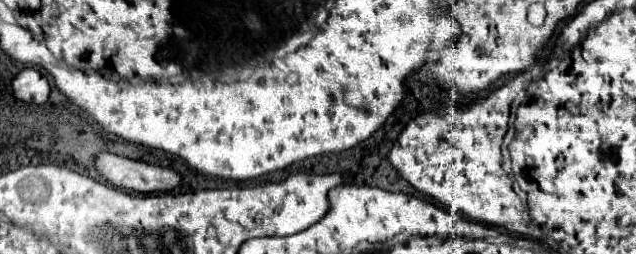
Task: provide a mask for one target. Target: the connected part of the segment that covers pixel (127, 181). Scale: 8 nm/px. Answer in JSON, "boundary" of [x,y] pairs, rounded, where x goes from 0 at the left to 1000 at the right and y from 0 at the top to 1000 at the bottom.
{"boundary":[[[156,602],[149,618],[149,665],[181,736],[215,760],[269,752],[285,720],[285,697],[272,665],[231,650],[225,634],[209,634],[178,602]]]}

